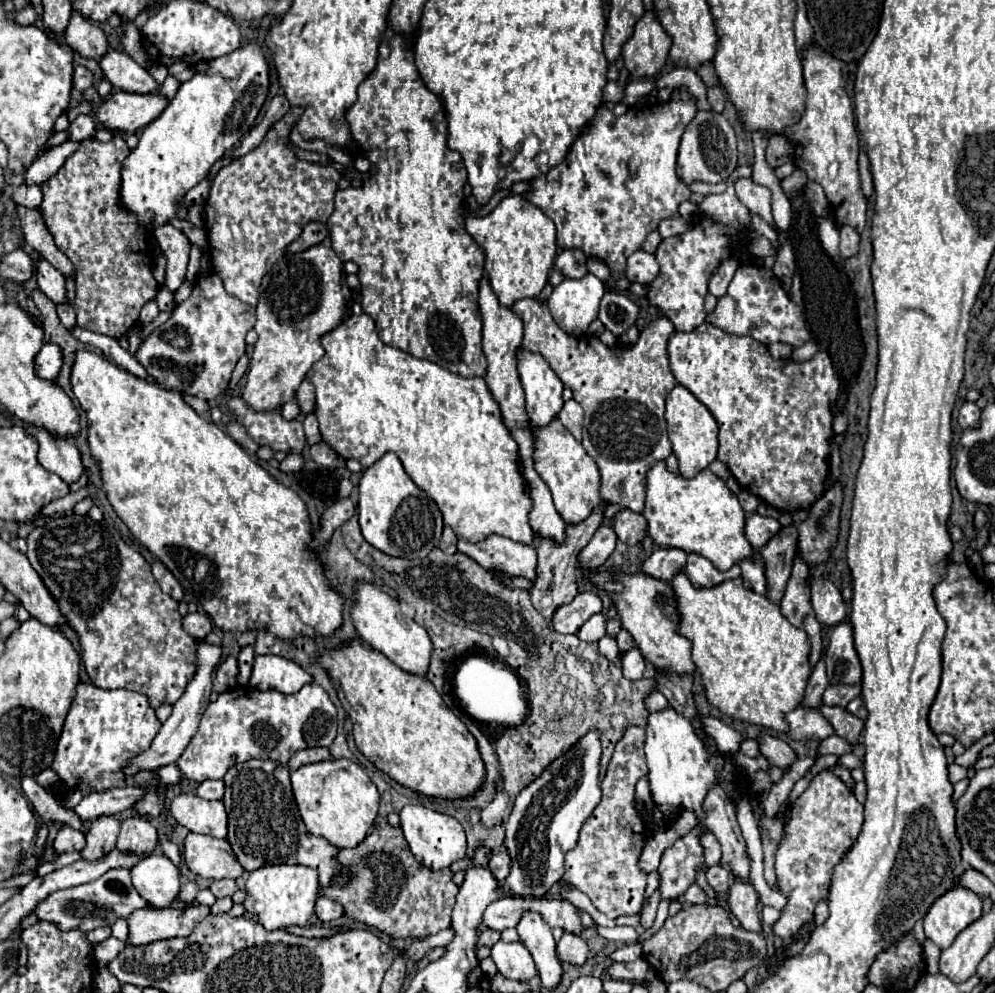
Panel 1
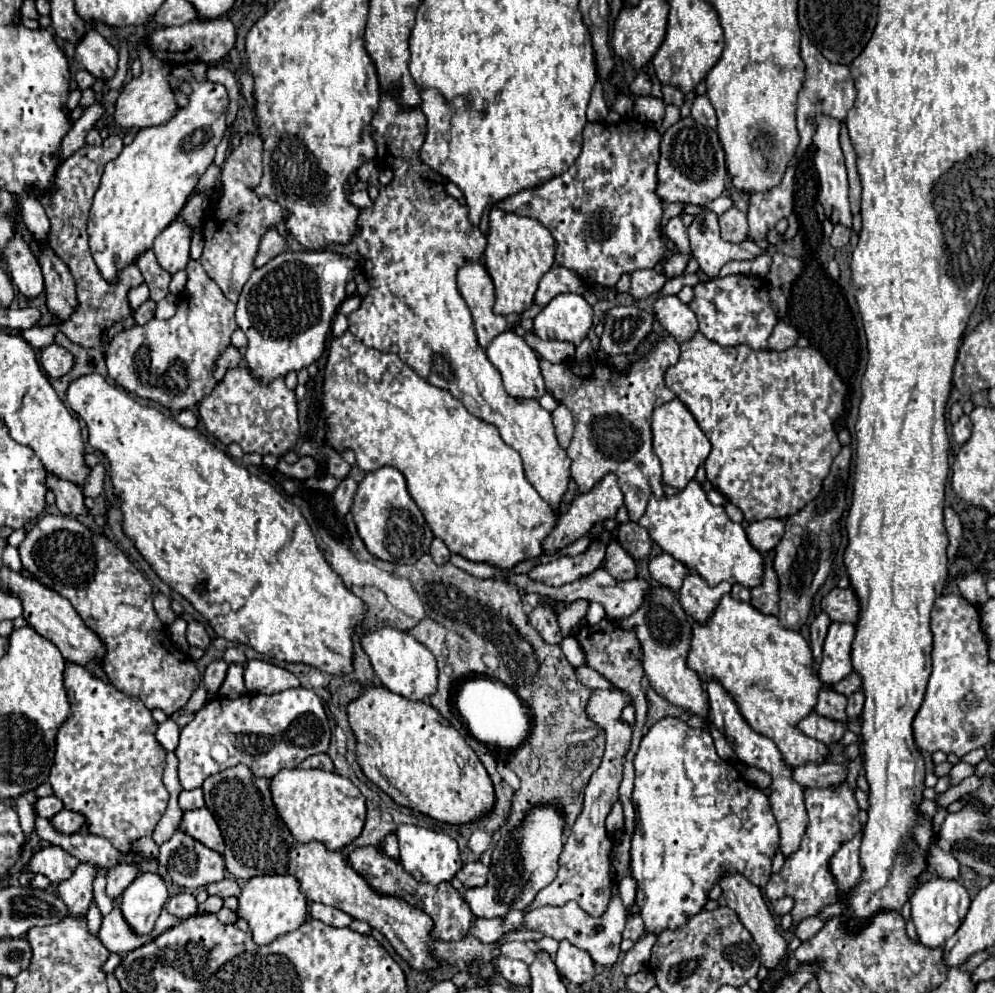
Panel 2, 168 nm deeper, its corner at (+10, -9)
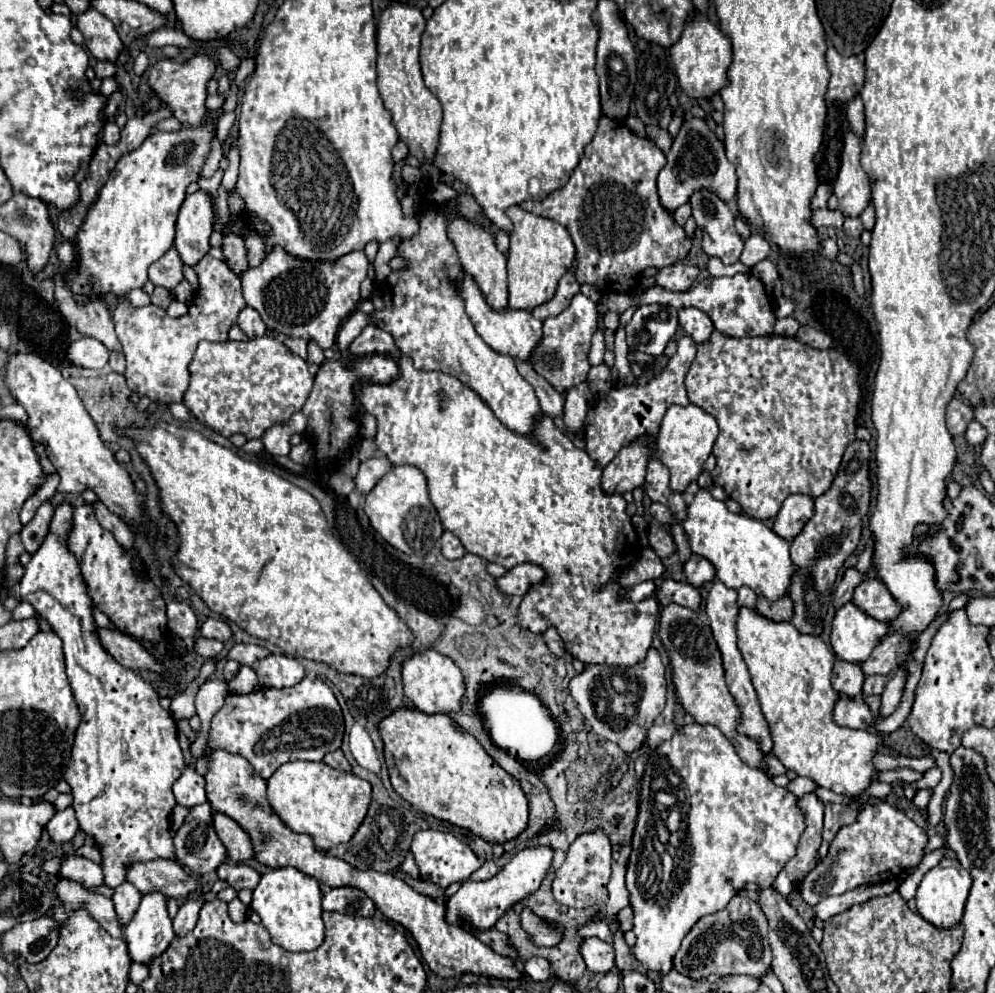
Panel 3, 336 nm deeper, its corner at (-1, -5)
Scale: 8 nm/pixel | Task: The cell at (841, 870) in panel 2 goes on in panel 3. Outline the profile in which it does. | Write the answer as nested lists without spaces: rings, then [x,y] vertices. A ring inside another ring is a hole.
[[[889,803],[869,805],[859,811],[851,825],[837,831],[825,859],[805,877],[799,885],[799,893],[809,905],[817,905],[829,895],[841,895],[861,885],[897,879],[905,869],[921,863],[925,843],[927,833],[903,809]]]

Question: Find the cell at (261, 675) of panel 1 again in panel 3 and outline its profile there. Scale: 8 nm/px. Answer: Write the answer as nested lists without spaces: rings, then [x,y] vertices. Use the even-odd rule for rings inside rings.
[[[269,655],[255,665],[259,685],[267,688],[289,688],[297,685],[305,677],[305,669],[297,659],[287,655]]]

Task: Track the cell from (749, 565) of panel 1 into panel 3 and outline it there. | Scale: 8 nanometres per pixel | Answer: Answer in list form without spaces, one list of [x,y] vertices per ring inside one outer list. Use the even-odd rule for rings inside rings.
[[[741,587],[741,589],[739,589],[739,605],[741,605],[741,607],[749,607],[749,609],[753,609],[755,603],[757,603],[757,595],[755,595],[755,591],[749,589],[749,587]]]

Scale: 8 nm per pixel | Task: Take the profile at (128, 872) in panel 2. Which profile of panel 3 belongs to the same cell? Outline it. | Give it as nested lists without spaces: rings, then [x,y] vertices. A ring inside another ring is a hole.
[[[123,883],[115,889],[113,895],[113,903],[115,903],[115,911],[119,917],[119,923],[125,925],[129,923],[129,919],[133,919],[133,913],[137,911],[139,903],[141,903],[141,893],[131,885],[131,883]]]

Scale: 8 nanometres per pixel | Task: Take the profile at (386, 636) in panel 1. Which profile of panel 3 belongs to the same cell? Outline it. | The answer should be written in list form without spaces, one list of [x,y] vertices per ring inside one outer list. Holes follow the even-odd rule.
[[[427,649],[425,653],[415,653],[413,657],[403,661],[403,683],[405,683],[405,695],[413,703],[415,709],[435,715],[455,715],[461,709],[461,699],[465,695],[465,681],[459,671],[459,667],[445,655],[441,655],[435,649]]]

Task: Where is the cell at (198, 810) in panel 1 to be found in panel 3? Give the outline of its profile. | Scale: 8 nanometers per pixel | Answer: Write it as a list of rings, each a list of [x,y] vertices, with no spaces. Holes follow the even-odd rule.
[[[215,813],[215,831],[217,831],[221,843],[225,845],[229,859],[233,859],[237,863],[239,861],[245,863],[253,857],[253,843],[237,821],[229,819],[223,813]]]

